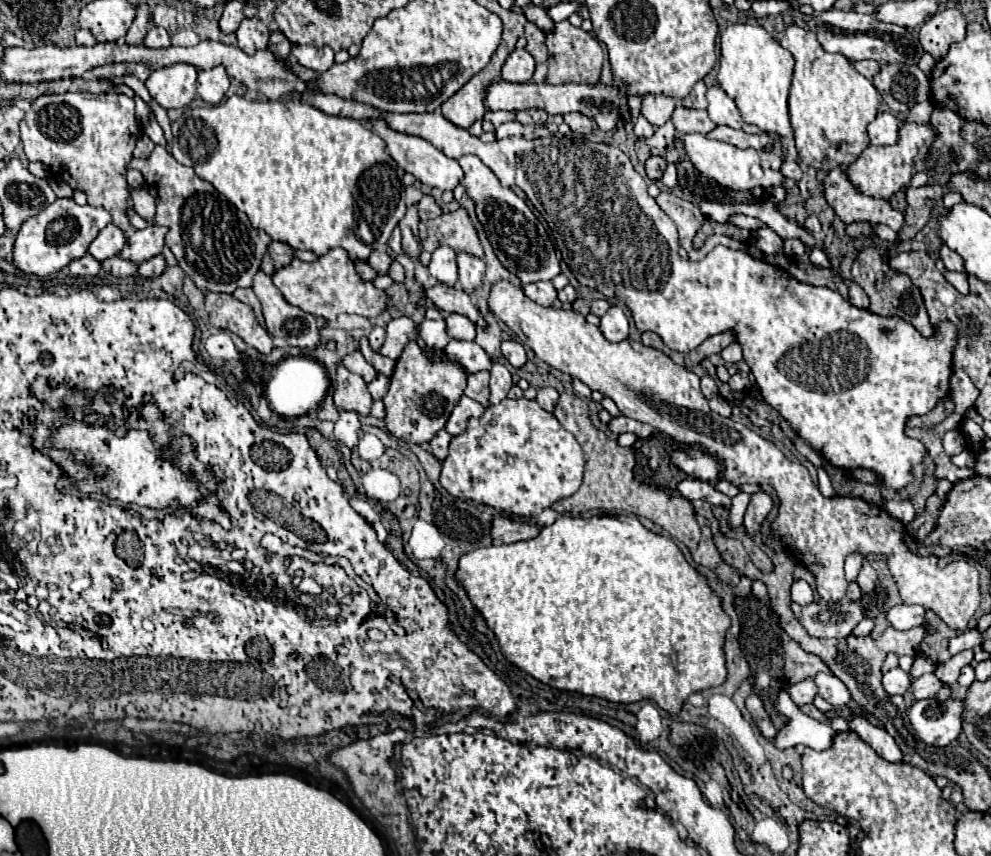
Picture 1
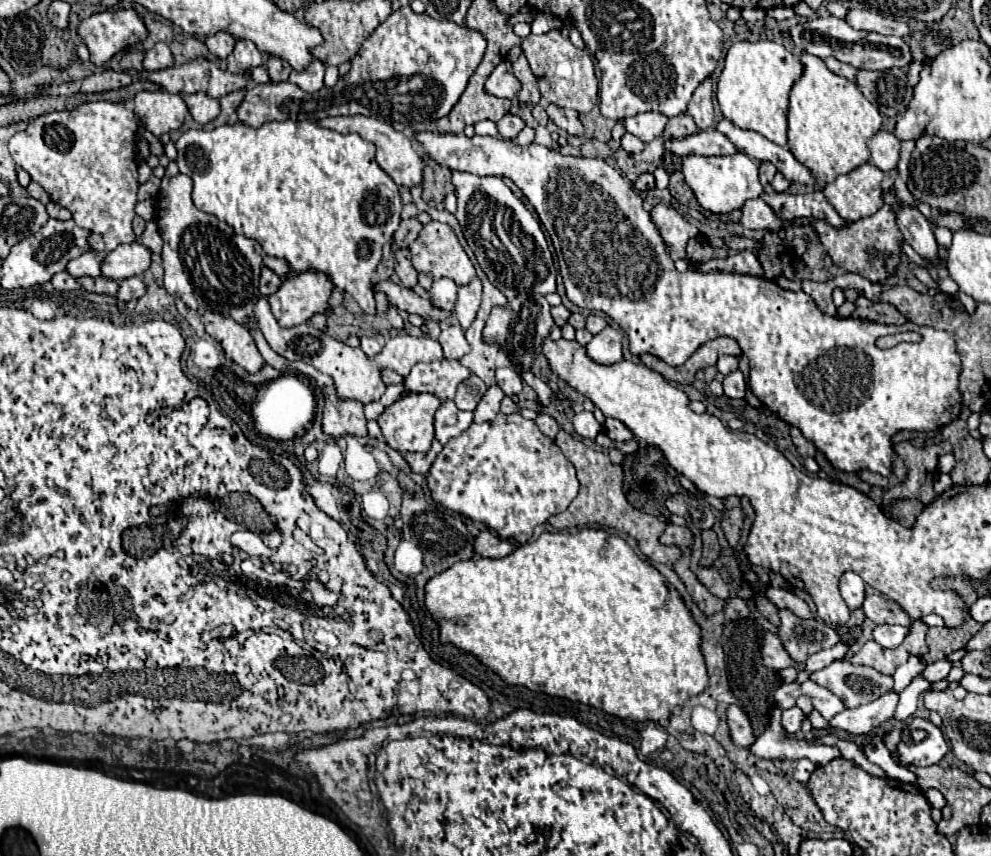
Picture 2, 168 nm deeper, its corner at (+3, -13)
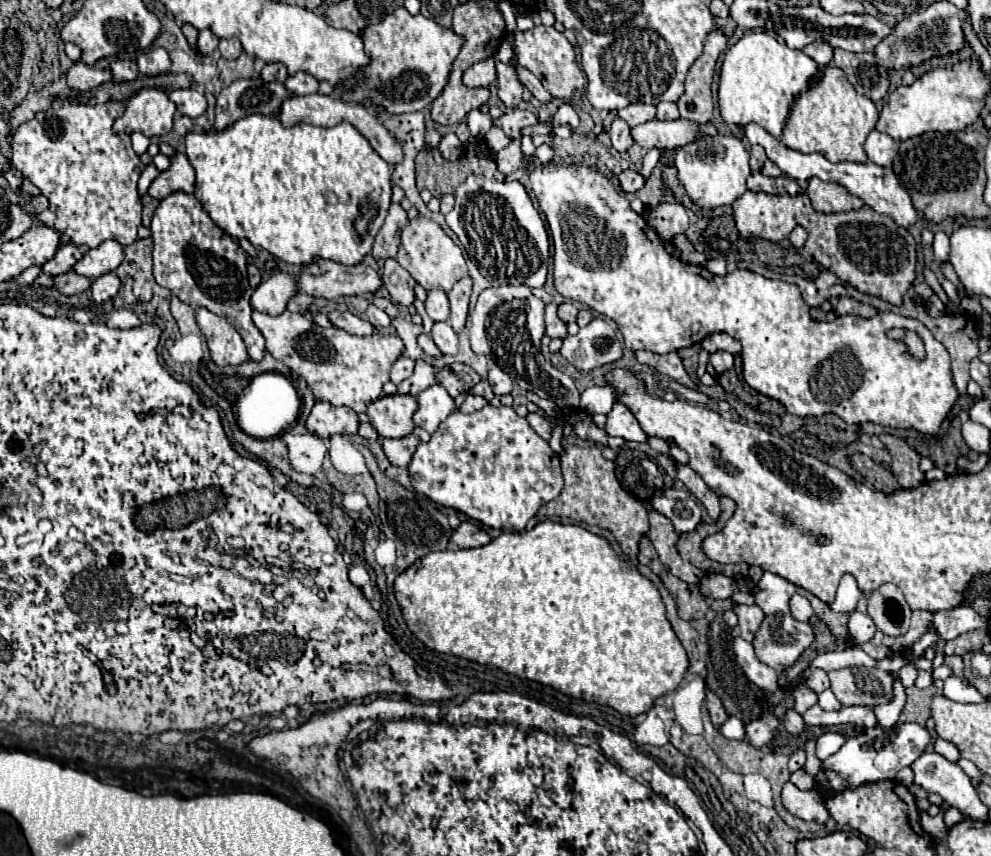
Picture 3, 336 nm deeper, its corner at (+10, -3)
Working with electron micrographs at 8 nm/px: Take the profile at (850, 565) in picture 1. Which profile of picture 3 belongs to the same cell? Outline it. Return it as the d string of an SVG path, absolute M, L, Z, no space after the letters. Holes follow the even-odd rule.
M844 575L836 591L836 597L828 607L834 613L852 613L856 609L858 599L860 599L860 589L856 585L856 579L852 575Z

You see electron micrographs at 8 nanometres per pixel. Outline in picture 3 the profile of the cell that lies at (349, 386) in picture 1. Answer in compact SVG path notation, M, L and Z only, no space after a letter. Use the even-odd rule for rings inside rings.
M316 403L306 419L306 429L322 439L332 435L358 433L358 415L348 407L334 407L328 403Z

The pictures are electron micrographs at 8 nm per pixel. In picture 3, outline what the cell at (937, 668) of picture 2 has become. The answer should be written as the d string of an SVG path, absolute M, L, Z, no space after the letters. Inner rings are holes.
M902 667L900 671L892 671L890 675L896 677L896 679L900 679L900 683L902 683L904 687L910 687L910 685L914 685L918 671L916 671L914 667Z

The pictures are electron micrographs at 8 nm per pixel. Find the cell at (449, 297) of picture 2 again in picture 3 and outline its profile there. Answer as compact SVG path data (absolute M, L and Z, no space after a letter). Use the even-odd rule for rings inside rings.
M434 289L428 293L428 299L426 299L426 311L430 315L430 319L434 323L440 323L440 321L448 321L448 315L450 315L450 307L448 307L448 297L446 293L440 293L440 289Z

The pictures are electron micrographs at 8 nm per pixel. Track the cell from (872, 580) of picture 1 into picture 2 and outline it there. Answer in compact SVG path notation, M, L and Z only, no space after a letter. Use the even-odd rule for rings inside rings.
M867 593L863 601L863 613L875 621L877 625L881 623L897 623L897 625L911 625L911 619L907 613L891 599L885 599L877 593Z

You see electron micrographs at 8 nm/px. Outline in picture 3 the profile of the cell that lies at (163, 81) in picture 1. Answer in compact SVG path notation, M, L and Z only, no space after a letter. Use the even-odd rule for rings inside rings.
M142 89L128 101L128 109L116 119L114 133L140 131L146 137L162 137L172 129L172 115L176 105L164 91Z

